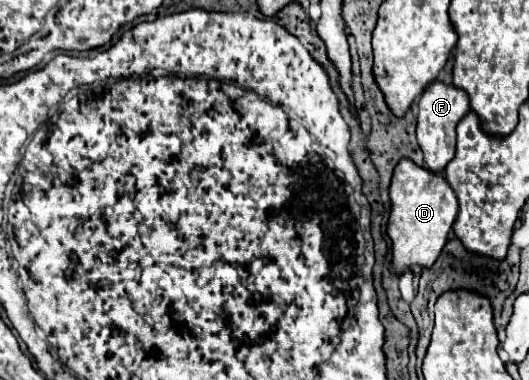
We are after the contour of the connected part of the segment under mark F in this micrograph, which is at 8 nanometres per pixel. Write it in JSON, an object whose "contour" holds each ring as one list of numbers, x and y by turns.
{"contour":[[435,81,425,89,425,93,419,99,417,115,417,143,423,151,425,169,431,169,431,173,443,173,447,163,455,157,455,127,467,113,469,97,461,89,445,85,441,81]]}

